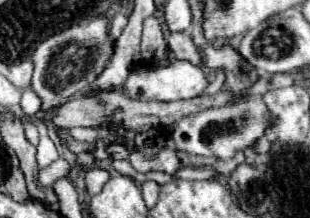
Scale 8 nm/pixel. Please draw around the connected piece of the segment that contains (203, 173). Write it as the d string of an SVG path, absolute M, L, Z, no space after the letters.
M182 167L176 171L174 177L180 177L180 179L212 179L216 175L216 171L208 171L208 169L188 169L188 167Z

